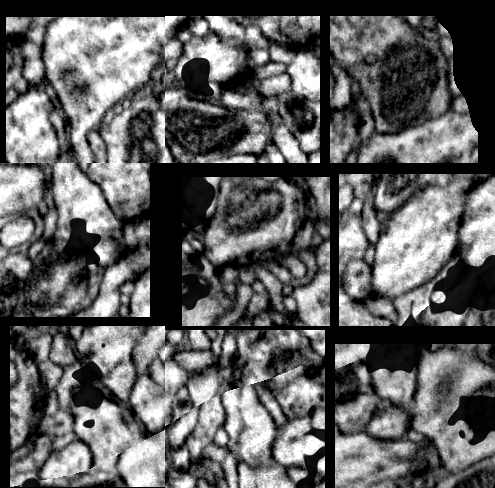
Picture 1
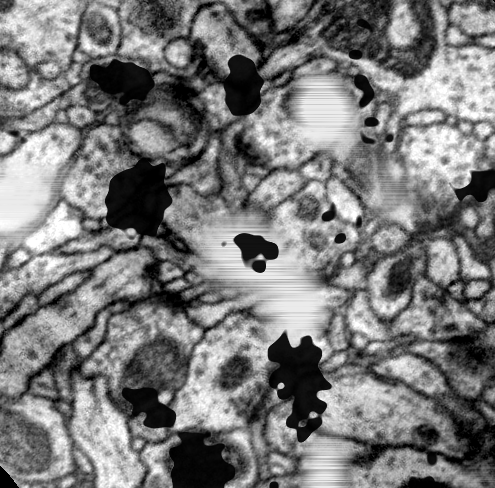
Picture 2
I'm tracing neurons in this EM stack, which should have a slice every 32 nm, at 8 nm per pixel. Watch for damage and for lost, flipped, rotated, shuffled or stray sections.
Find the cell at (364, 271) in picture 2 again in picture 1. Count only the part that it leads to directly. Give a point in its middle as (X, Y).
(273, 155)

